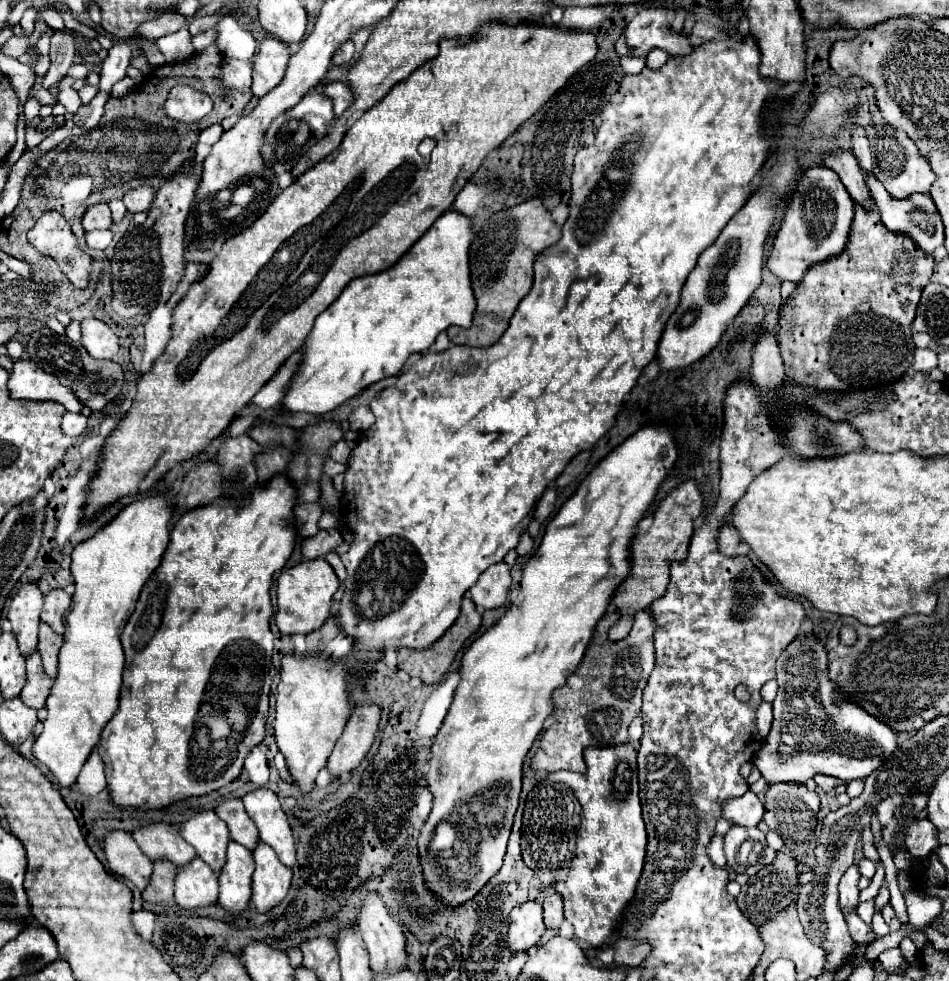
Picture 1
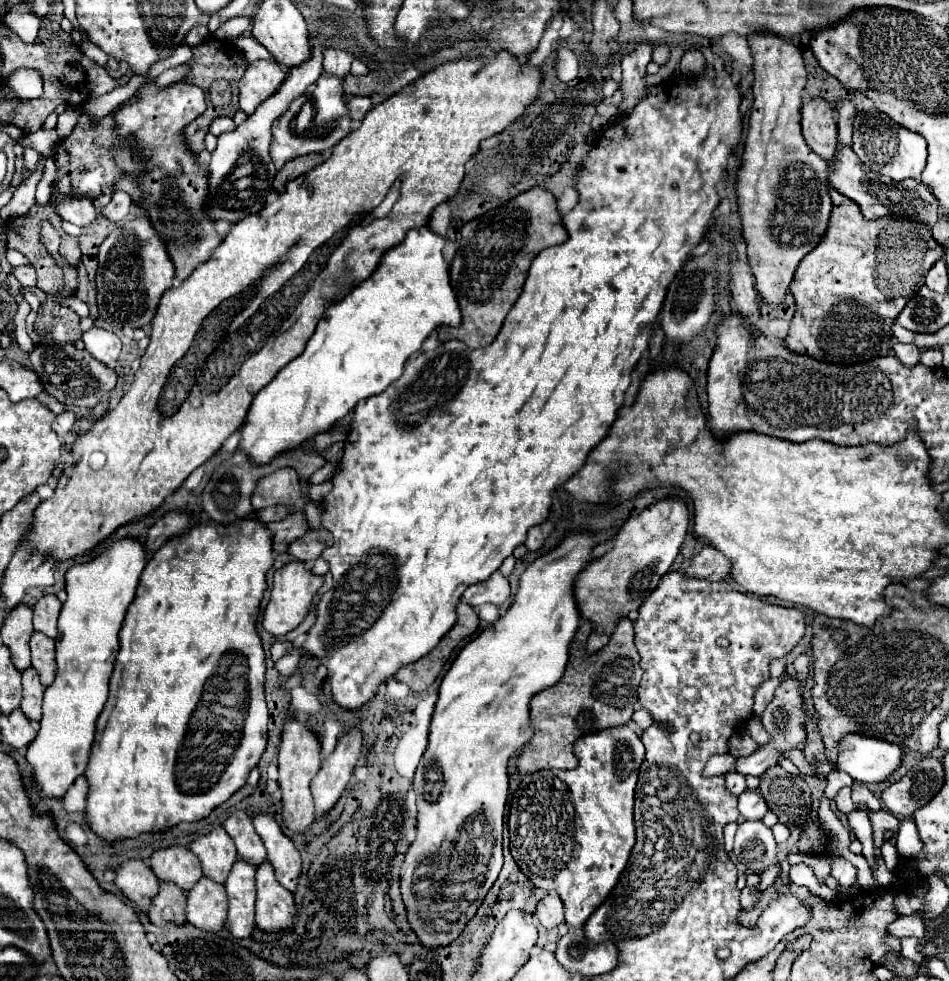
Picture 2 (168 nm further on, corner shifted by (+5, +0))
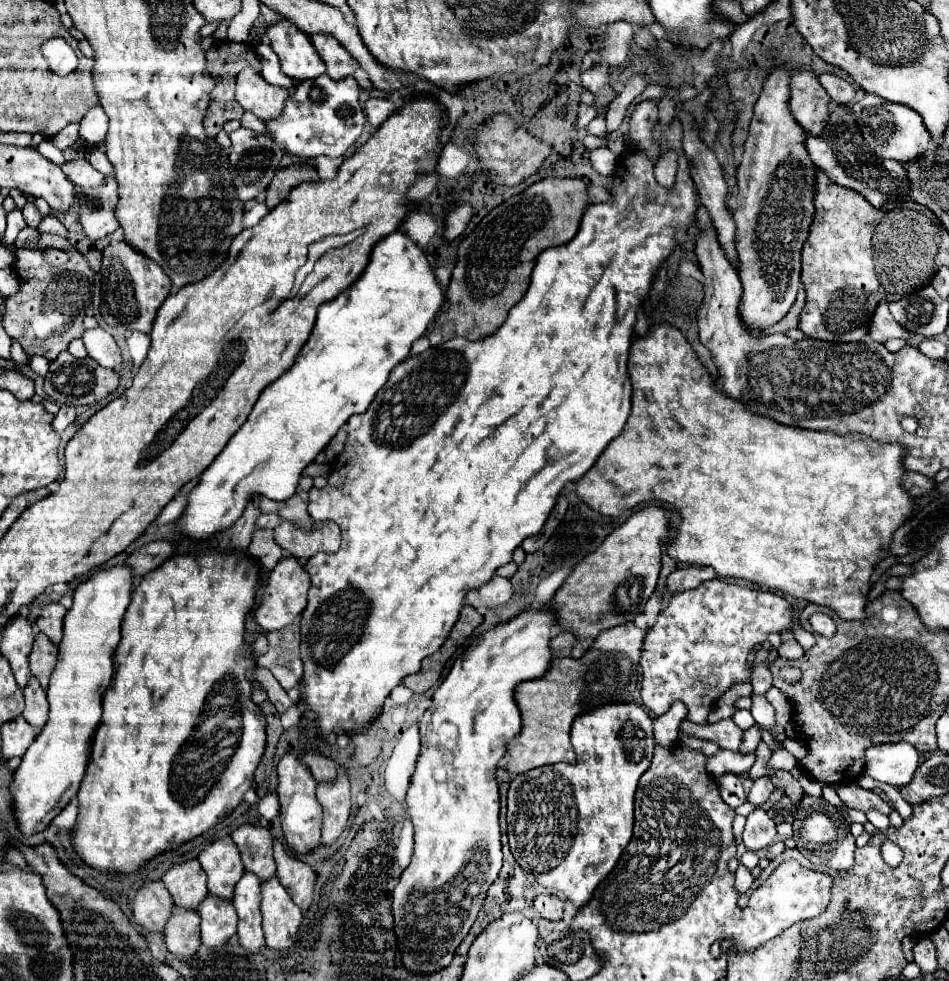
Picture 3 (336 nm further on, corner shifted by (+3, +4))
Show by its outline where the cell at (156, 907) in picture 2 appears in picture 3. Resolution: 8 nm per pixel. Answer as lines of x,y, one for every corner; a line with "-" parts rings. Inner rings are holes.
173,908
173,916
165,926
165,946
179,960
189,960
197,954
201,946
197,912

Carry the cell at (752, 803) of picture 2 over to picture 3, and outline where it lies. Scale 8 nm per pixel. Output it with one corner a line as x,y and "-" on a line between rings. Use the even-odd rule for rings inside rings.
767,776
757,778
757,780
753,782
753,786
751,786
749,794
747,794
747,800
749,800
751,804
759,806
759,804
763,804
763,802
767,802
767,800
769,800
769,796
771,796
771,792
773,792
773,790
775,790
775,784
773,784

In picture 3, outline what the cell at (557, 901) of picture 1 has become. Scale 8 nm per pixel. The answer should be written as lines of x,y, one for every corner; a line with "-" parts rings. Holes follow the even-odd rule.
541,894
533,900
533,906
547,920
561,920
563,918
563,900
559,896

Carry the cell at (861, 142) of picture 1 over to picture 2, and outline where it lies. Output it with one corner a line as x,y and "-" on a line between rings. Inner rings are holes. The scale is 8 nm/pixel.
843,100
837,108
837,126
839,126
839,140
843,140
843,144
853,146
853,120
857,116
855,106
849,100

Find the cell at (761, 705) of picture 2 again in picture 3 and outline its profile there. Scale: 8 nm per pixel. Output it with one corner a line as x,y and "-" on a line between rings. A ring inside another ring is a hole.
763,648
757,650
757,654
755,654
755,664
753,664
753,674
751,674
751,684
753,684
755,694
765,694
771,688
771,674
765,664
767,656
769,656
769,652

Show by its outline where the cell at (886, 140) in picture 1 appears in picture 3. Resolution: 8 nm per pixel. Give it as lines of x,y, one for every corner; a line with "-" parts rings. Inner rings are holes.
865,94
859,102
853,104
853,114
857,116
865,142
869,144
869,148
873,148
873,152
877,152
877,156
885,156
887,160
913,162
931,152
931,144
929,144
931,136
925,128
925,122
909,106
887,102
875,94

